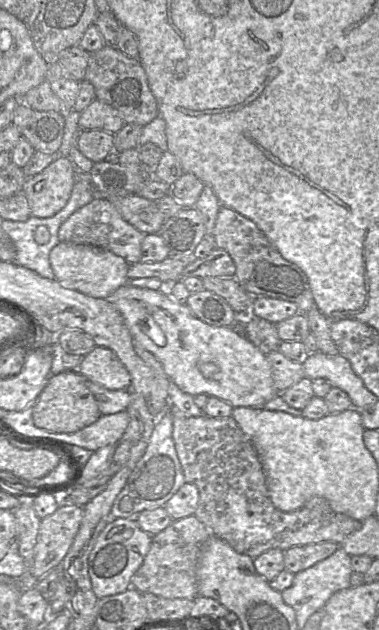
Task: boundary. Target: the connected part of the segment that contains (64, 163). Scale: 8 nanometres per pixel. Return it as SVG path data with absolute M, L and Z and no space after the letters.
M57 155L43 171L26 179L22 191L33 217L52 217L65 207L76 181L76 171L68 157Z

